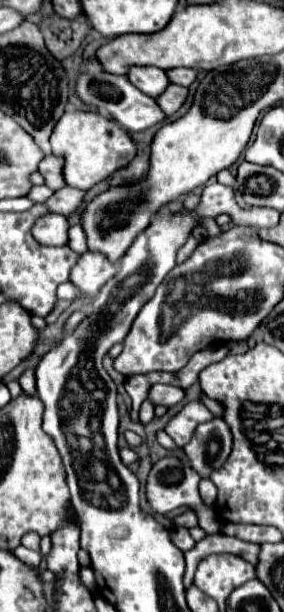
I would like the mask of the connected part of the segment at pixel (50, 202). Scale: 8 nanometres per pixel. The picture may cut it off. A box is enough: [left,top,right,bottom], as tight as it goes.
[43,187,85,215]

